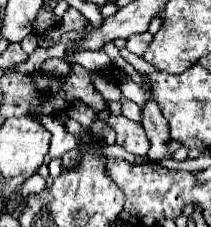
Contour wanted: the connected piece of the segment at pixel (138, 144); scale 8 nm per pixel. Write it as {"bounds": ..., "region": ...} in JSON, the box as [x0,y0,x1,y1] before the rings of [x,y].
{"bounds":[107,115,149,155],"region":[[[111,115],[107,123],[117,131],[117,145],[135,155],[147,155],[149,139],[141,127],[141,123],[131,121],[123,115]]]}

